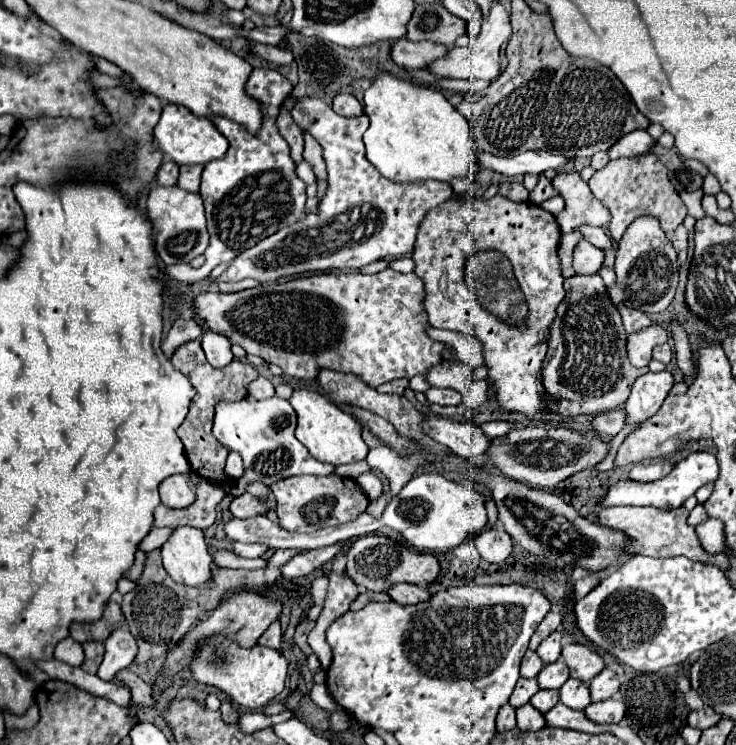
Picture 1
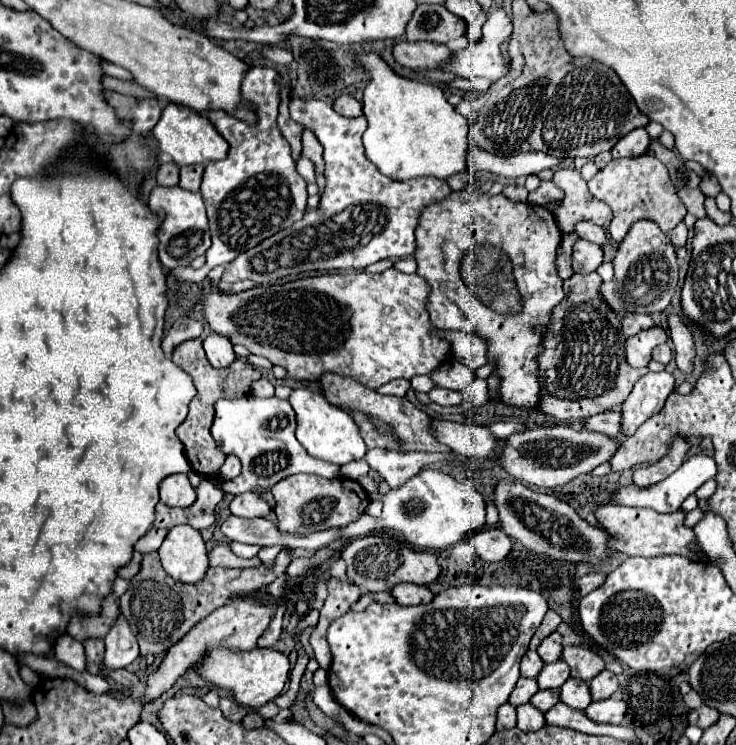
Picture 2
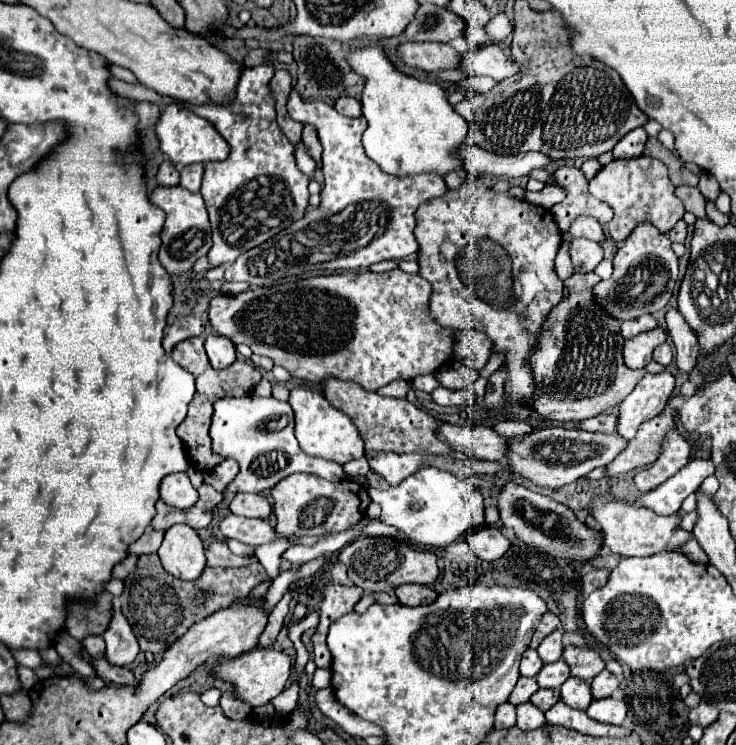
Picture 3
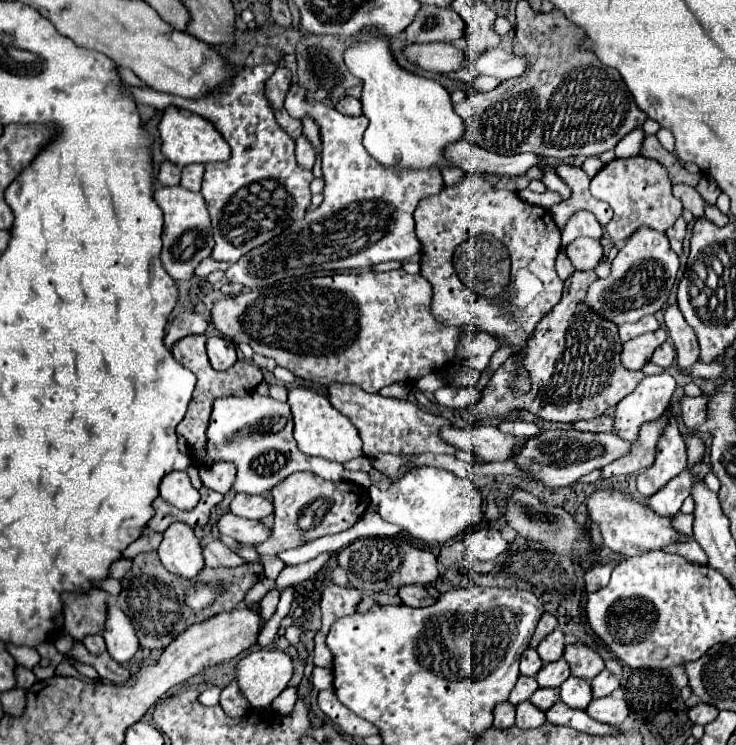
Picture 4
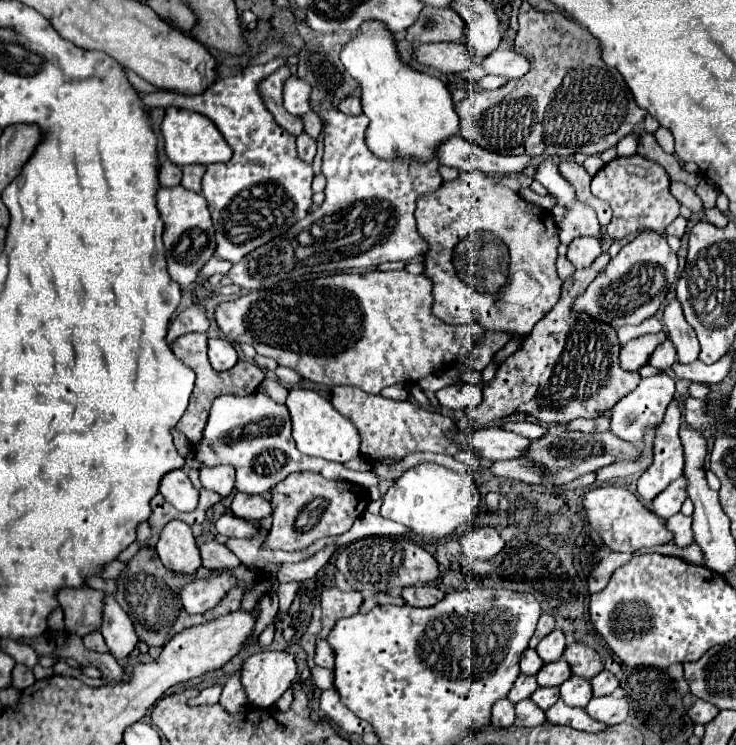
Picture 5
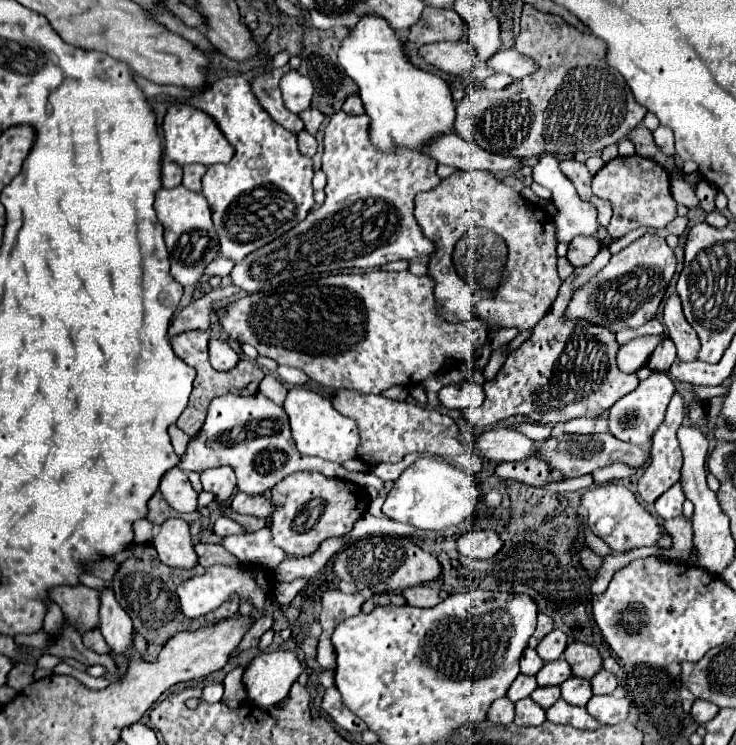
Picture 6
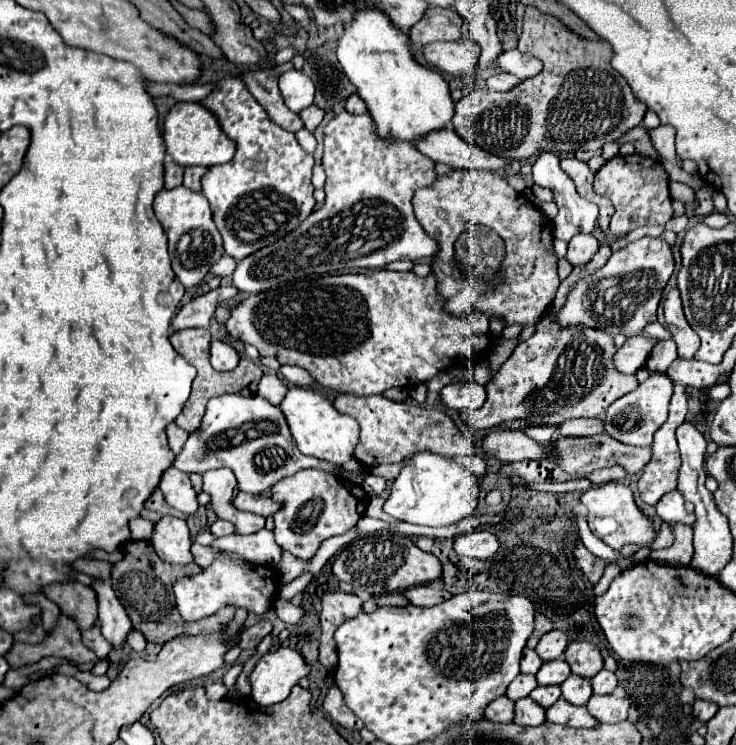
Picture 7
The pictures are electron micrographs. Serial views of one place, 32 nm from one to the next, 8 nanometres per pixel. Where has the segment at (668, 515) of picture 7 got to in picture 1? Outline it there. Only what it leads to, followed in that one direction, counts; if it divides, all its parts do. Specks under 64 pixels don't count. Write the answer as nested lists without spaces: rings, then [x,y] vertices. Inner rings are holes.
[[[692,452],[686,458],[682,458],[676,468],[662,480],[650,482],[650,484],[636,484],[632,480],[628,482],[618,482],[612,486],[602,500],[602,508],[606,506],[654,506],[658,510],[674,510],[680,508],[688,496],[693,496],[700,486],[704,486],[710,480],[718,478],[718,462],[714,454],[708,452]]]

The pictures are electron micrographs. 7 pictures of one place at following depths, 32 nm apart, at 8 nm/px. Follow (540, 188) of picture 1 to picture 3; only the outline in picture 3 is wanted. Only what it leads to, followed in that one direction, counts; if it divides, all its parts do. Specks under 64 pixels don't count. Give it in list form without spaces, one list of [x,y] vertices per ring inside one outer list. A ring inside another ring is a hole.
[[[545,183],[545,187],[538,193],[525,193],[525,200],[536,206],[550,209],[553,205],[562,202],[566,194],[554,185]]]

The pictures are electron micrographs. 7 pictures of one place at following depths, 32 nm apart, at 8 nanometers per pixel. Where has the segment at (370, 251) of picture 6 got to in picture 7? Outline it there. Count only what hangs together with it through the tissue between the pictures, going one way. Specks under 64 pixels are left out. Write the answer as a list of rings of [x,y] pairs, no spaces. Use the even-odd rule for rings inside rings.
[[[342,112],[334,116],[326,126],[322,164],[326,170],[324,206],[312,212],[304,220],[304,224],[300,224],[282,240],[244,258],[232,276],[238,290],[256,294],[266,292],[268,288],[276,288],[276,284],[282,284],[286,280],[308,274],[332,274],[344,268],[384,268],[394,260],[414,262],[420,258],[432,258],[438,252],[438,242],[424,232],[412,210],[414,192],[418,188],[424,188],[424,184],[430,186],[436,178],[434,162],[422,156],[412,144],[404,144],[402,140],[388,140],[388,144],[384,144],[384,140],[376,136],[376,126],[368,112],[360,116]]]

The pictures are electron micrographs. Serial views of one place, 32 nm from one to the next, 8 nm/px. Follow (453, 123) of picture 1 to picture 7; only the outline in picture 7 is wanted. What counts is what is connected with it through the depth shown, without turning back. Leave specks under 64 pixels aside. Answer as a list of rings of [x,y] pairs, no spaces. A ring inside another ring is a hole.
[[[364,6],[356,12],[356,16],[350,20],[350,24],[342,24],[342,26],[344,26],[344,30],[338,38],[338,50],[336,50],[338,62],[342,64],[348,80],[356,86],[358,94],[364,96],[368,112],[372,114],[372,118],[376,122],[378,136],[414,142],[432,130],[444,128],[446,122],[452,120],[454,102],[450,98],[448,84],[436,70],[422,66],[414,60],[414,52],[410,48],[408,34],[404,34],[400,28],[396,28],[392,24],[392,20],[388,18],[388,14],[384,14],[384,10],[380,10],[376,6]]]

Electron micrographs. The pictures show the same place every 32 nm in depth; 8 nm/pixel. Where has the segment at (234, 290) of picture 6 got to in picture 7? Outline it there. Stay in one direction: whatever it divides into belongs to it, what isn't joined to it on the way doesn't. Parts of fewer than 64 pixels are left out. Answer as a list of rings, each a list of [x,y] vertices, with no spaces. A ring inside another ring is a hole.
[[[218,286],[216,290],[210,290],[208,294],[202,294],[198,298],[190,300],[176,314],[170,330],[176,332],[176,330],[182,330],[182,328],[208,328],[216,306],[230,300],[236,294],[238,292],[236,292],[234,286]]]

